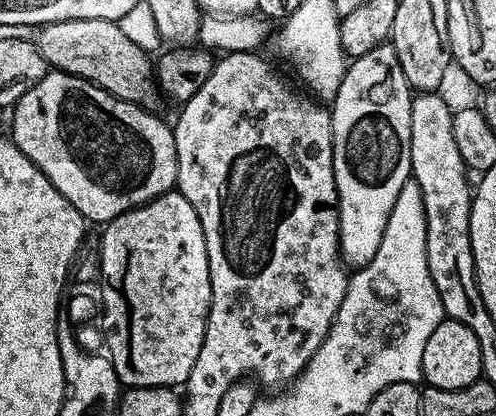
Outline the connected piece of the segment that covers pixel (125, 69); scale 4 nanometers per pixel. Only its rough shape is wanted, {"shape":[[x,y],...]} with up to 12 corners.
{"shape":[[111,19],[46,23],[49,68],[155,112],[149,52]]}

